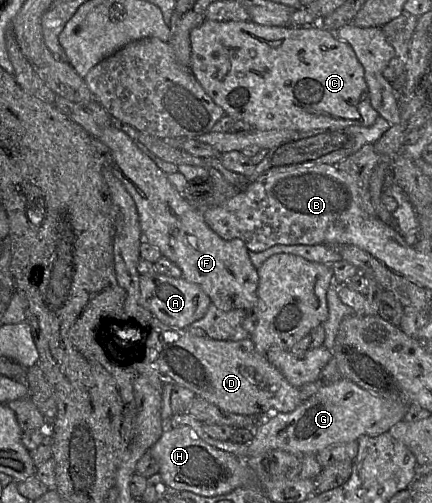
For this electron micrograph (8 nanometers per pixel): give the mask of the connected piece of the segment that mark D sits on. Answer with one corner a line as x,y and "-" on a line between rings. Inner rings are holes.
160,320
152,322
151,335
148,334
132,330
132,336
141,338
141,352
146,347
151,350
149,364
156,367
164,380
191,390
223,411
260,416
263,421
273,413
291,412
301,403
299,388
292,386
265,355
256,351
250,338
228,341
195,336
187,328
166,325

